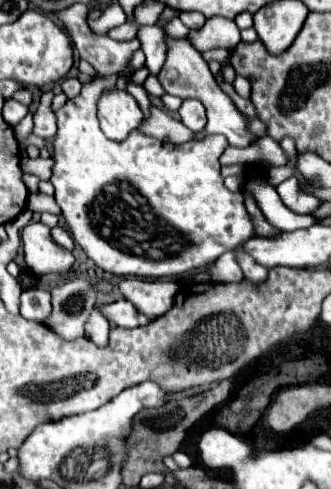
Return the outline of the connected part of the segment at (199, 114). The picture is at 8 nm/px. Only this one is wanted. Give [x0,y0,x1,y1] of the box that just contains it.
[178,100,206,132]

